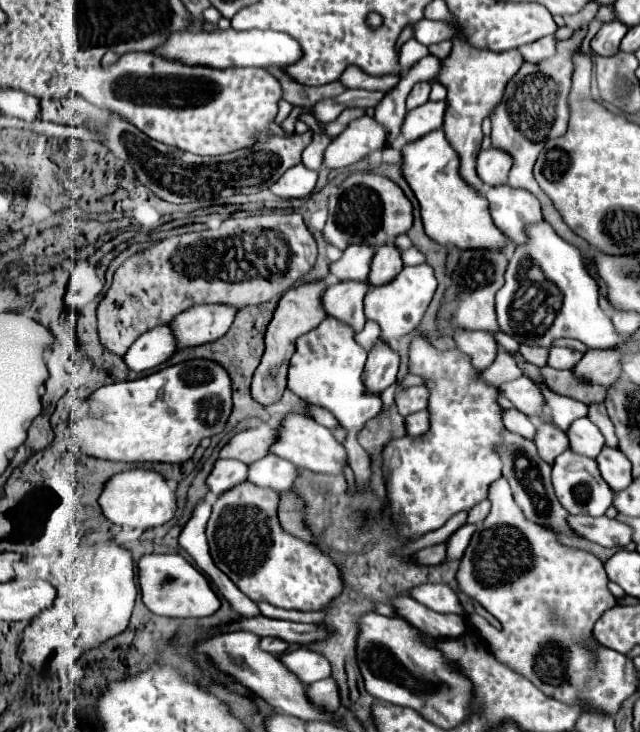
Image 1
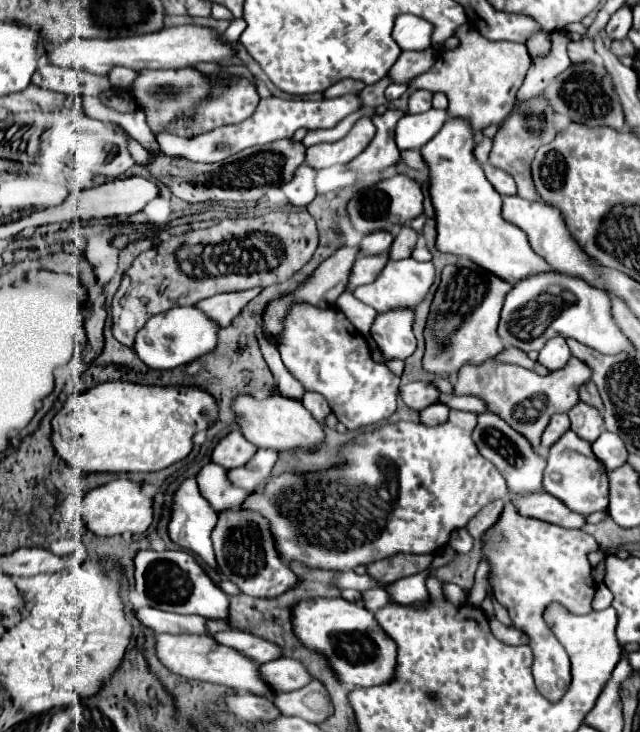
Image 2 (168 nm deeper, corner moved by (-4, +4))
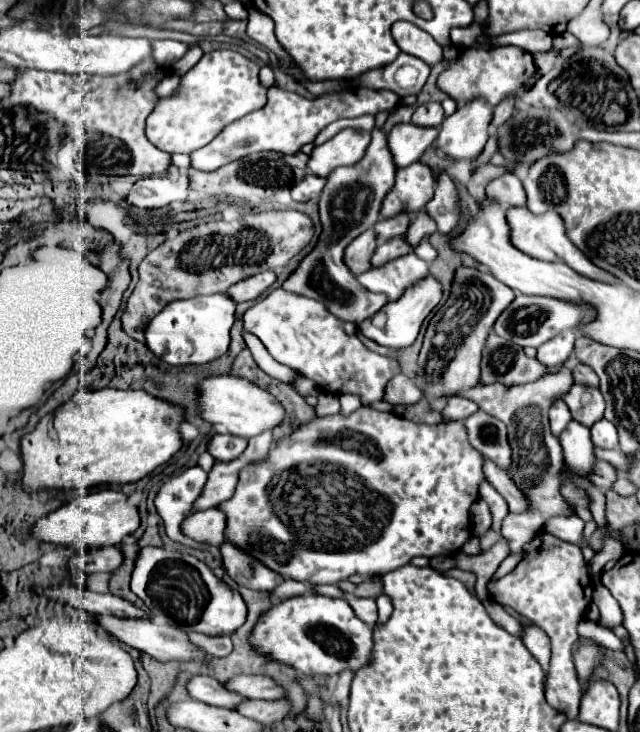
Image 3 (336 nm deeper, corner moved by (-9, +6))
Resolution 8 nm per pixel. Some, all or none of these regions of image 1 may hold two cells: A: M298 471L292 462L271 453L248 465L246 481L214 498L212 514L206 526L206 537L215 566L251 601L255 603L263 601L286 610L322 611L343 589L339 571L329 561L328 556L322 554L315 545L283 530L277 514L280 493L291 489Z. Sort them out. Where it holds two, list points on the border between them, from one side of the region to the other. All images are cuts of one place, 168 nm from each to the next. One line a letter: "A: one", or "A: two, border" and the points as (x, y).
A: two, border (246, 481), (261, 488), (274, 489), (279, 493)

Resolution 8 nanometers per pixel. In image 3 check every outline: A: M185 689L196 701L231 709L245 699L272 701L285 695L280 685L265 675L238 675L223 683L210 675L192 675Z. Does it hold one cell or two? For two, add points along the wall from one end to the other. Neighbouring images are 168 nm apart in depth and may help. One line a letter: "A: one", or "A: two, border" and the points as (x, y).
A: two, border (223, 683), (229, 690), (245, 698)

